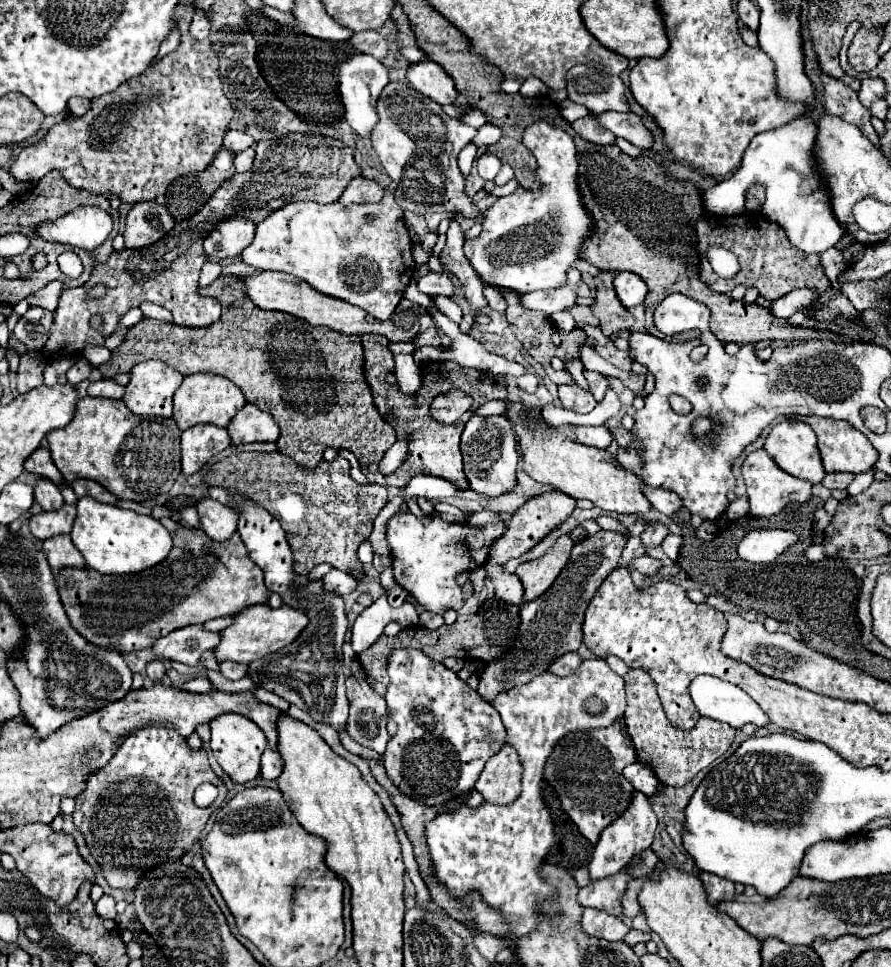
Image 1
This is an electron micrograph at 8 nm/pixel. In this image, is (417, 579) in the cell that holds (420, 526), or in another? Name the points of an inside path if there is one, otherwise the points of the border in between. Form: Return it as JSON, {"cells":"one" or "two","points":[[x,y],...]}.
{"cells":"one","points":[[421,553],[426,565]]}

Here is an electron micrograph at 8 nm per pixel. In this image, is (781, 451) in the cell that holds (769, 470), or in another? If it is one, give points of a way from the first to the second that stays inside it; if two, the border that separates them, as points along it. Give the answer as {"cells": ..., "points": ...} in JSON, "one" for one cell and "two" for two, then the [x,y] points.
{"cells":"two","points":[[763,448],[783,471],[793,475],[793,477],[798,477],[799,479],[809,481],[810,484],[814,484]]}

